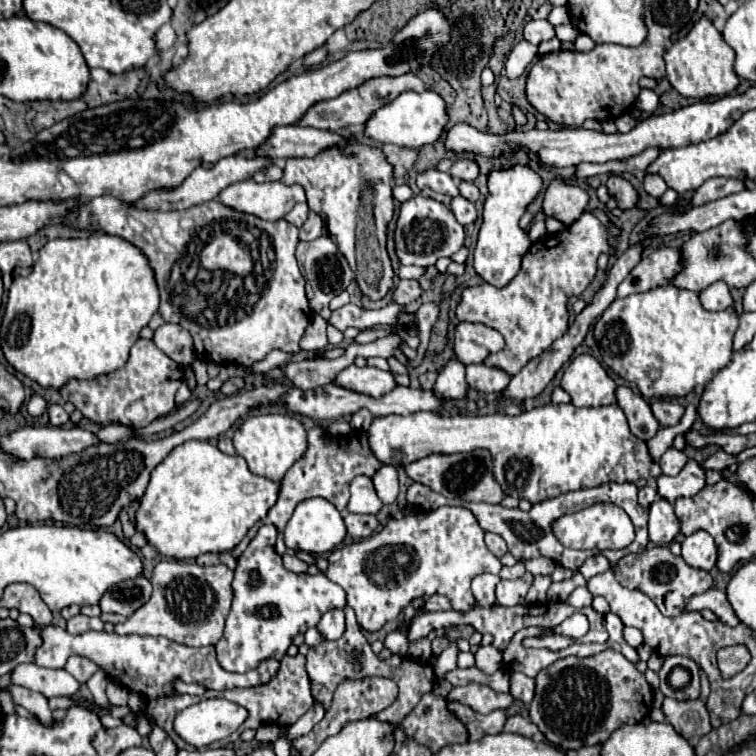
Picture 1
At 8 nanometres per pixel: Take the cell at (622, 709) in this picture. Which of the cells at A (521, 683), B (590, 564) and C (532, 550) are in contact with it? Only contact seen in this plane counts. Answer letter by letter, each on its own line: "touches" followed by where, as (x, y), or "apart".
A: touches (534, 691)
B: apart
C: apart

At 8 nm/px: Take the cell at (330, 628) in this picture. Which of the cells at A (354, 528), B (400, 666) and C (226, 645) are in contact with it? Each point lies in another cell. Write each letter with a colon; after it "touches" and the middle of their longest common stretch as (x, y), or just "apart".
A: apart
B: touches (342, 632)
C: touches (326, 612)

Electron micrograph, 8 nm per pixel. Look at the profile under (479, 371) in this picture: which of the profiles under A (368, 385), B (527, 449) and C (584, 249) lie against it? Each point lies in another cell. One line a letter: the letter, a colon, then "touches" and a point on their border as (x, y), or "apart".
A: apart
B: apart
C: touches (497, 368)

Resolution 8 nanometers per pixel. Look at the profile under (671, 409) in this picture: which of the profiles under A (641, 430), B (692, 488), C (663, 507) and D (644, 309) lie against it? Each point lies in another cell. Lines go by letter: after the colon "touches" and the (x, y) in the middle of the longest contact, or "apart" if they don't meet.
A: touches (654, 416)
B: apart
C: apart
D: touches (665, 398)

